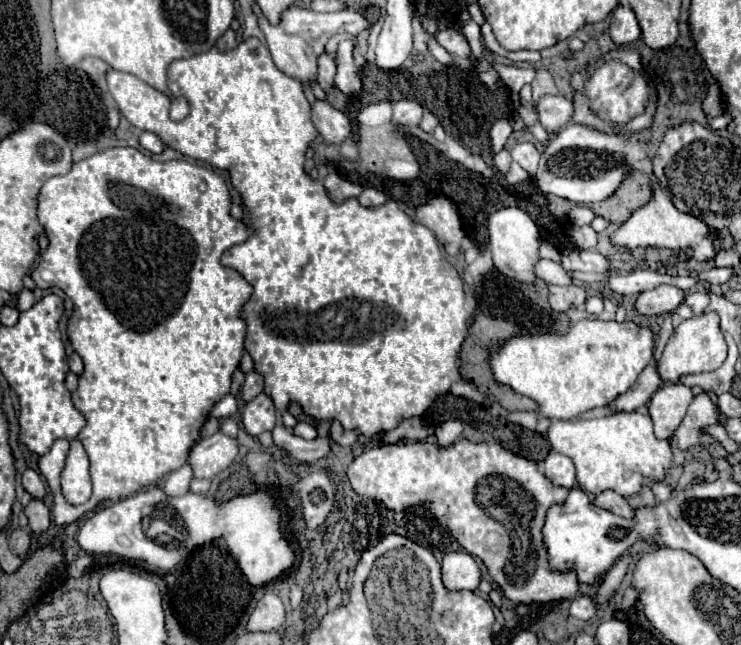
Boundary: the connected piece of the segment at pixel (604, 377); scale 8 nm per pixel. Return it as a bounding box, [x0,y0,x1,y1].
[492,320,656,420]

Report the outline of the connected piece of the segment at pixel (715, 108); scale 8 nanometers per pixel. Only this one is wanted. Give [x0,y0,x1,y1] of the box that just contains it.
[702,84,724,116]

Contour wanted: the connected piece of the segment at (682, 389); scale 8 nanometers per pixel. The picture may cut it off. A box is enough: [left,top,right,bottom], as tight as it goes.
[648,382,692,438]

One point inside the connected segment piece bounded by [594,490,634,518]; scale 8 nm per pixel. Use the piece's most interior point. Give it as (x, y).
(610, 500)

